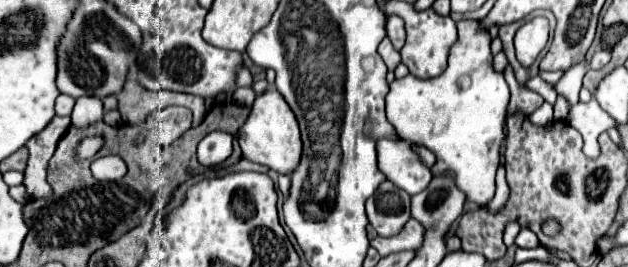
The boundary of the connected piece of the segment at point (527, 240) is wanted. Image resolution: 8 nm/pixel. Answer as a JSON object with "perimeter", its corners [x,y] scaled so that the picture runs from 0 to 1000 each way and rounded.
{"perimeter":[[[830,858],[826,880],[823,880],[823,895],[820,895],[820,910],[826,925],[858,925],[855,880],[849,865],[842,865],[842,858]]]}

